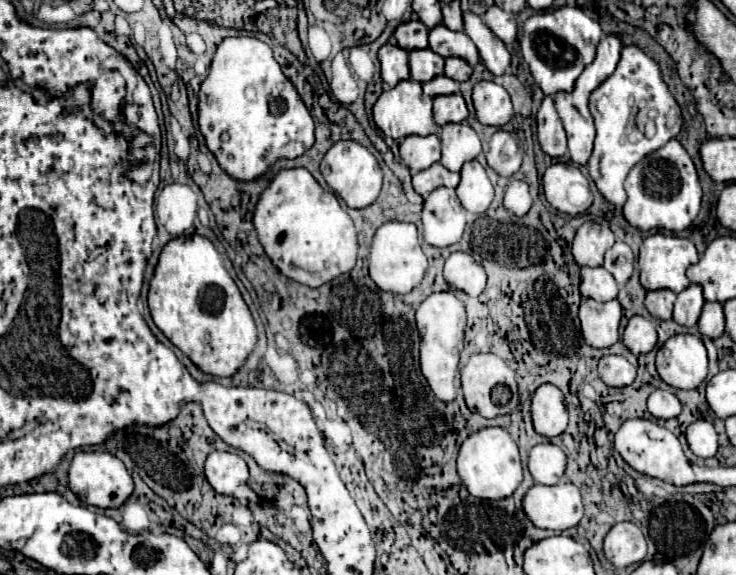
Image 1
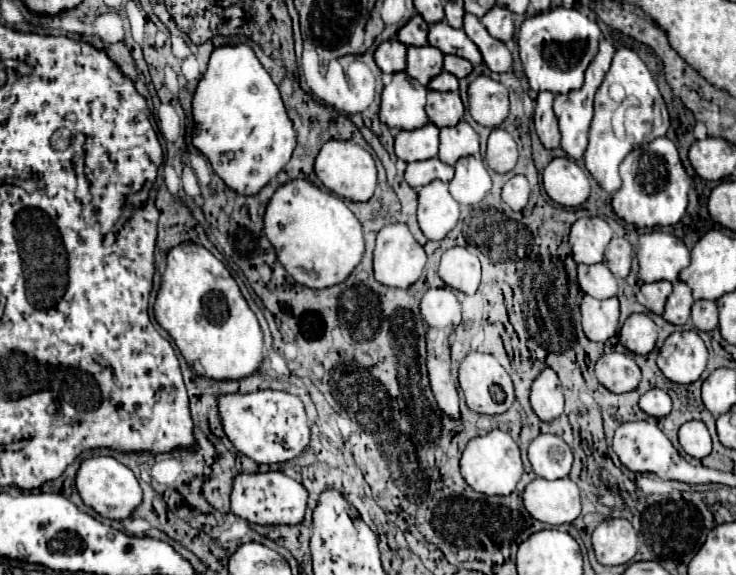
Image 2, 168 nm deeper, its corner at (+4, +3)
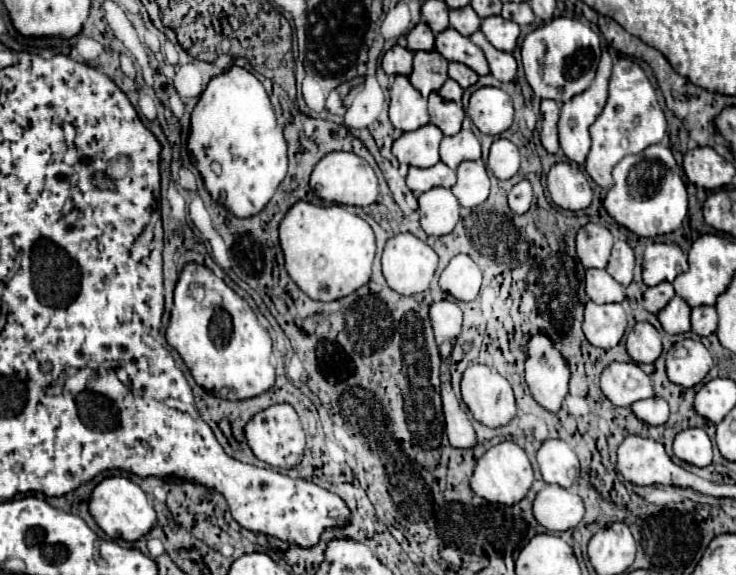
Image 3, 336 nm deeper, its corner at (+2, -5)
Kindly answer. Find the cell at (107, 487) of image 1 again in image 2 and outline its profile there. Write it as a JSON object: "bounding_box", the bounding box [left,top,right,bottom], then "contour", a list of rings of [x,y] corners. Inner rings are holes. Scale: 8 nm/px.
{"bounding_box":[75,457,143,521],"contour":[[[113,457],[85,459],[77,471],[75,485],[77,485],[77,491],[83,499],[83,503],[107,519],[117,519],[117,521],[127,519],[143,499],[143,491],[139,487],[137,477],[133,475],[133,471],[127,469],[123,463],[119,463]]]}

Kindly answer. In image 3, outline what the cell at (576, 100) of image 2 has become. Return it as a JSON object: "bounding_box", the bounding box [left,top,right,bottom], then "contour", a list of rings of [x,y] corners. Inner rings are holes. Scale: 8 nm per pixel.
{"bounding_box":[559,51,611,165],"contour":[[[605,51],[601,55],[601,63],[597,67],[597,75],[591,83],[591,87],[579,95],[575,95],[573,99],[569,99],[563,107],[561,107],[561,119],[559,119],[559,143],[561,143],[561,149],[563,153],[575,161],[577,165],[583,165],[585,159],[587,159],[587,153],[589,153],[589,147],[591,147],[591,139],[589,139],[589,127],[591,123],[599,117],[605,101],[607,101],[607,83],[609,83],[609,77],[611,77],[611,57],[609,53]]]}

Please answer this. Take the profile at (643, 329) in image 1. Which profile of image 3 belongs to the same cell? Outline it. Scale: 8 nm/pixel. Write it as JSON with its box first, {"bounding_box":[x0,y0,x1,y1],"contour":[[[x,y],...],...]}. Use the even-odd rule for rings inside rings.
{"bounding_box":[627,323,661,363],"contour":[[[637,323],[627,335],[627,353],[637,363],[651,363],[661,355],[661,335],[651,323]]]}

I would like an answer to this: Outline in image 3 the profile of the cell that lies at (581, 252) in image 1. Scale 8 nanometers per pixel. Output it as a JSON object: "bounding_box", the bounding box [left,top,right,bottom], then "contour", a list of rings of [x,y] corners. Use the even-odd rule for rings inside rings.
{"bounding_box":[577,223,613,269],"contour":[[[587,223],[577,231],[577,257],[589,269],[603,269],[609,261],[609,253],[613,247],[613,235],[607,227]]]}

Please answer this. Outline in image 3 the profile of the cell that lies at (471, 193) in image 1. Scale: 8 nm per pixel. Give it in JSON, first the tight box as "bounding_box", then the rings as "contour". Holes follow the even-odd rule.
{"bounding_box":[451,161,489,207],"contour":[[[463,161],[457,167],[457,183],[451,187],[463,207],[477,207],[489,197],[489,177],[483,161]]]}

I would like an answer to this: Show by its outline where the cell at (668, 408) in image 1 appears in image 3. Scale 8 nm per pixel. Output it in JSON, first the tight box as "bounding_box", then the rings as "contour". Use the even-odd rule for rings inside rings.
{"bounding_box":[631,397,669,425],"contour":[[[649,397],[631,405],[633,413],[647,425],[665,425],[669,419],[669,405],[663,397]]]}

